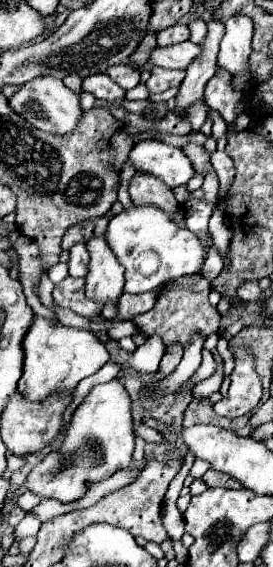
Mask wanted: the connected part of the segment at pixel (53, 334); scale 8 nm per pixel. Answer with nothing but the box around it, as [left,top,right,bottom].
[18,317,106,401]

